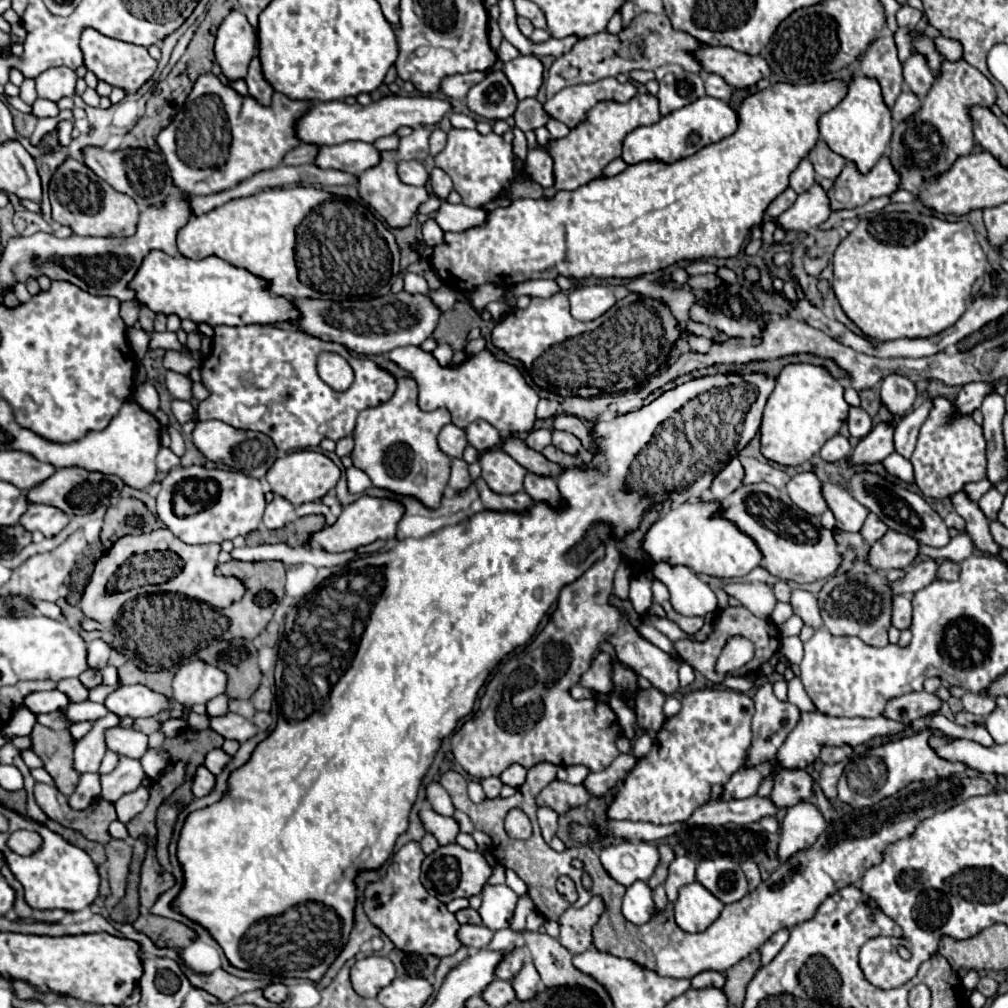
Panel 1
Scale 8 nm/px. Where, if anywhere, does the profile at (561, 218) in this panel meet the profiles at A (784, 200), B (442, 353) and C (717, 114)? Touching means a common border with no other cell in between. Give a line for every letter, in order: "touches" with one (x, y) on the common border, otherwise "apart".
A: touches (774, 199)
B: apart
C: touches (696, 151)

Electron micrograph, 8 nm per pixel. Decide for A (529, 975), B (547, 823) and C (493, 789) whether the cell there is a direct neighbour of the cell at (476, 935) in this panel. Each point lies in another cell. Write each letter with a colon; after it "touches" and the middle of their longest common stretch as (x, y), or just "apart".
A: apart
B: apart
C: apart

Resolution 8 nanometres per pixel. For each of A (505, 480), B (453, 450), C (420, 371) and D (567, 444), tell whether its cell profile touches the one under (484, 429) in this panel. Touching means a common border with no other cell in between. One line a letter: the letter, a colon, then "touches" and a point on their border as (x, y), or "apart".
A: touches (489, 448)
B: touches (465, 436)
C: touches (486, 422)
D: apart

